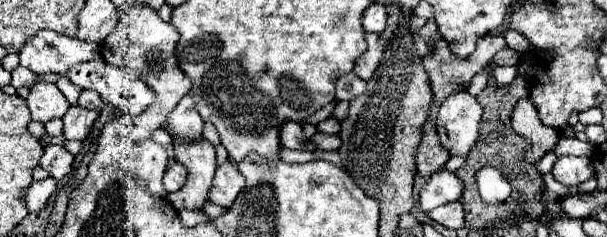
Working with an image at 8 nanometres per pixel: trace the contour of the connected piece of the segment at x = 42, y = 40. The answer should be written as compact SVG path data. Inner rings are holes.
M41 30L33 36L19 52L21 66L33 70L35 74L59 74L65 76L71 66L79 62L99 60L101 50L95 42L83 42L77 38L67 38L53 30Z

